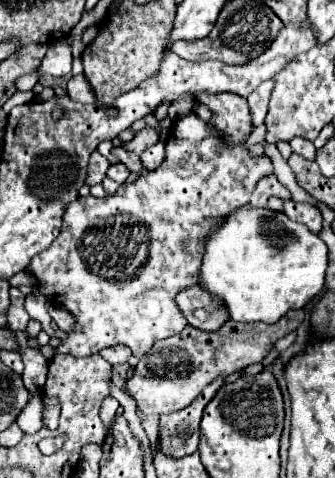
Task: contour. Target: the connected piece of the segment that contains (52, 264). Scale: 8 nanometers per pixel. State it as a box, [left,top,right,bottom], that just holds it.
[27,114,273,358]

